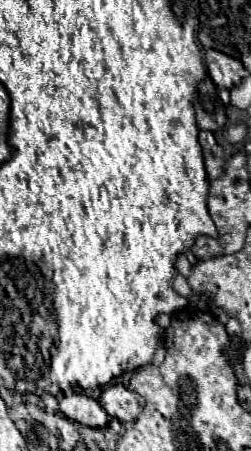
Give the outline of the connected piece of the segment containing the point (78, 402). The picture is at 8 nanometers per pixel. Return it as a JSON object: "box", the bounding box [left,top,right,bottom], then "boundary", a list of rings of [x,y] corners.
{"box":[60,393,108,429],"boundary":[[[72,393],[64,397],[60,401],[60,409],[68,419],[86,427],[100,429],[100,427],[106,427],[108,423],[108,413],[102,409],[102,405],[96,399],[86,397],[82,393]]]}

